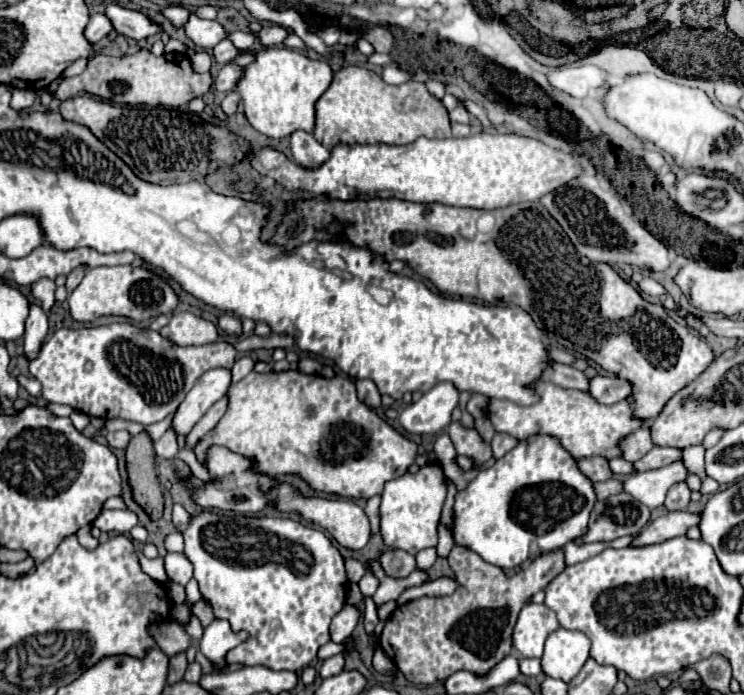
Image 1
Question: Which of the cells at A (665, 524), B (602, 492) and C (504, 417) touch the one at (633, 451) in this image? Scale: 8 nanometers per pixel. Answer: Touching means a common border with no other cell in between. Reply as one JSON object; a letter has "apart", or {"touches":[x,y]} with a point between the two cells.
{"A":"apart","B":"apart","C":{"touches":[624,436]}}

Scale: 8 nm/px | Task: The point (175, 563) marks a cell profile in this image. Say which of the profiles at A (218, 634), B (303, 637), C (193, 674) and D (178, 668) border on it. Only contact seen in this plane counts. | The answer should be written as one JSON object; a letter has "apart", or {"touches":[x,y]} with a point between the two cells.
{"A":"apart","B":{"touches":[189,562]},"C":"apart","D":"apart"}

